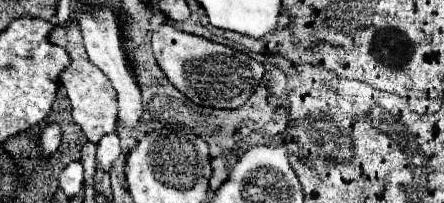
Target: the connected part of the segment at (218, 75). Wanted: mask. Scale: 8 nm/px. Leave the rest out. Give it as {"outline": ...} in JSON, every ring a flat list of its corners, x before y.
{"outline":[[161,24,153,32,153,54,169,82,181,90,195,104,213,108,237,108,249,100,263,78,263,64,251,56,237,52,229,46,215,44,207,38,181,32,175,26]]}

